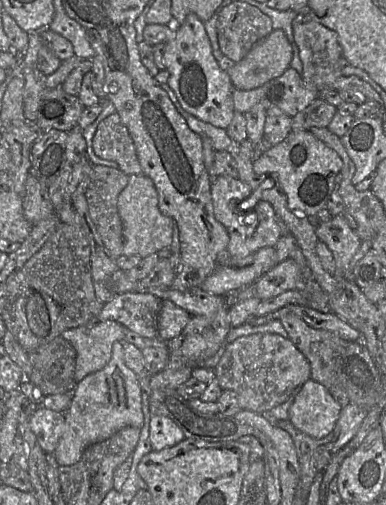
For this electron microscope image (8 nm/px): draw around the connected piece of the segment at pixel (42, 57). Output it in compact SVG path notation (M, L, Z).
M41 31L28 33L29 42L24 52L23 71L26 68L36 68L46 76L52 74L62 61L48 48L42 38Z

